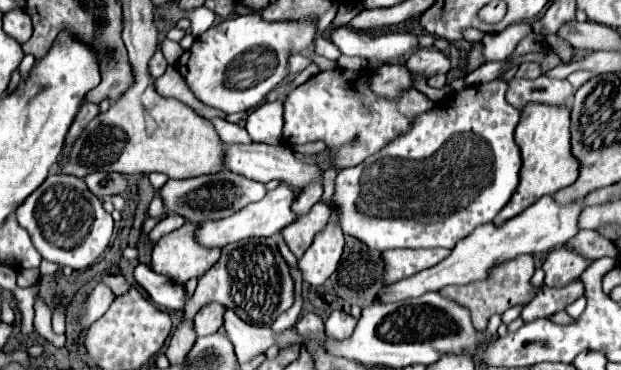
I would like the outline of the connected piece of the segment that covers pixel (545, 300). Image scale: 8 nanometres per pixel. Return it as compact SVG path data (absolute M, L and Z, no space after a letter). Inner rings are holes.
M580 279L564 285L564 287L542 287L536 297L524 307L522 319L532 321L534 317L550 317L556 311L562 311L566 305L574 303L584 295L584 283Z

